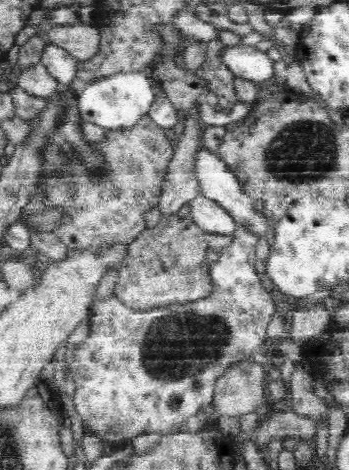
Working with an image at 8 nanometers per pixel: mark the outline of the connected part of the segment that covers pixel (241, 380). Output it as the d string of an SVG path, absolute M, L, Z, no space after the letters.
M254 360L232 364L216 380L209 418L217 420L220 415L240 417L254 413L259 404L269 400L265 394L268 379L261 363Z

